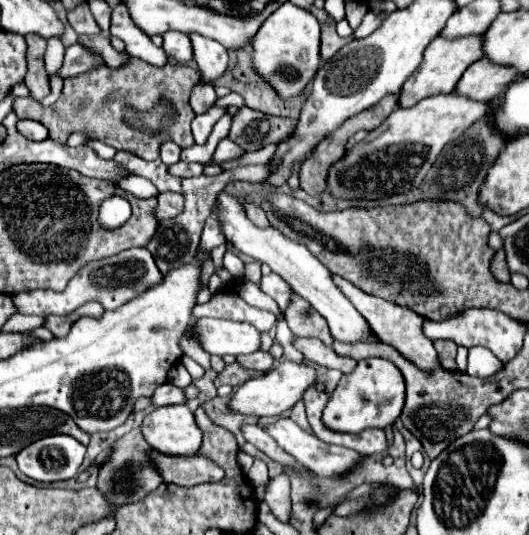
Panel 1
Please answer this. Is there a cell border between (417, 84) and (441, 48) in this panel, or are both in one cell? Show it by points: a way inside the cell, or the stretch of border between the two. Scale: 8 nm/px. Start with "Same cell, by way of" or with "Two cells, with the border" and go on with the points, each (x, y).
Same cell, by way of (421, 81)

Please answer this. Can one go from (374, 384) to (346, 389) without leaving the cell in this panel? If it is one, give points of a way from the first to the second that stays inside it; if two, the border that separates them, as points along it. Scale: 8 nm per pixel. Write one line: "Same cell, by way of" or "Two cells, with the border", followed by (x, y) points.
Same cell, by way of (360, 383)

